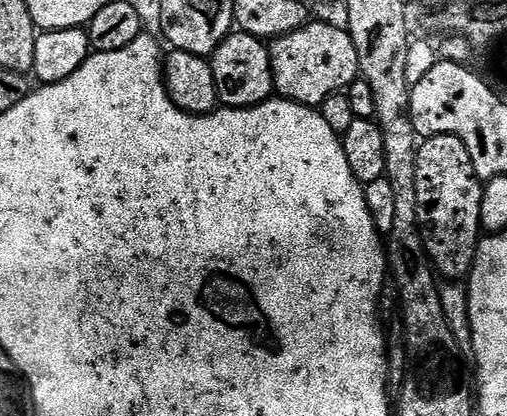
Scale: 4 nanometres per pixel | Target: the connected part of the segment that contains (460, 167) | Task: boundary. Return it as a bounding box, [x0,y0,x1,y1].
[417,134,483,280]

